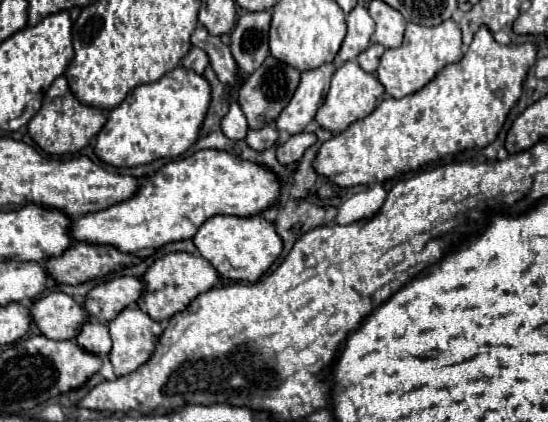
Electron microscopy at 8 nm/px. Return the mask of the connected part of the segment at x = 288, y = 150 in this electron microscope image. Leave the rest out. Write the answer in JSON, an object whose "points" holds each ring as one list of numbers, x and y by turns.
{"points":[[297,133,297,135,291,135,285,145,277,147,277,161,281,165,289,167,291,163,297,163,303,157,305,149,311,147,313,143,315,143,315,135,313,133]]}

